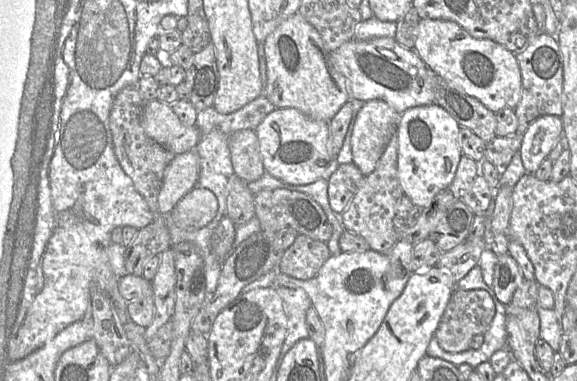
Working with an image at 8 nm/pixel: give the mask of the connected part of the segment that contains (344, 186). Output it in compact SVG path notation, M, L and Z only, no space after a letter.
M353 164L339 165L328 182L328 199L332 210L341 214L357 192L364 175Z

